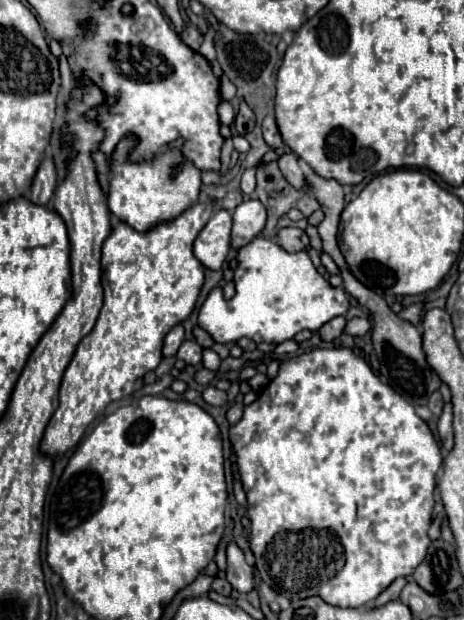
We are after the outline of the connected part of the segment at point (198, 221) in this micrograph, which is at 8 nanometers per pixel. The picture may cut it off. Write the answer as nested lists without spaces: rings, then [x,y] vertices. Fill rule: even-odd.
[[[214,199],[196,201],[172,221],[162,221],[140,233],[118,223],[102,245],[104,307],[94,329],[78,343],[60,385],[60,405],[42,441],[42,453],[62,455],[80,443],[104,409],[140,387],[140,379],[158,367],[166,333],[188,319],[204,283],[204,267],[192,253],[192,243],[214,215]]]

